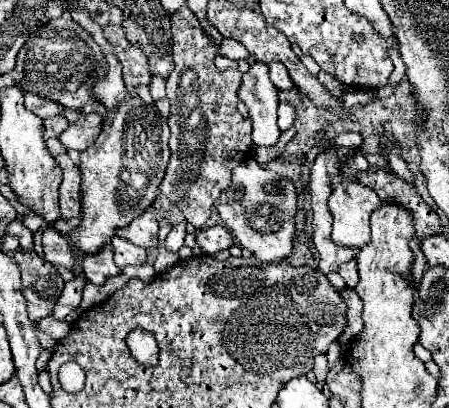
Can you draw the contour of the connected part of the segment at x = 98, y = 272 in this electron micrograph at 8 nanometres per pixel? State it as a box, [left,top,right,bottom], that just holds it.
[83,244,121,284]

